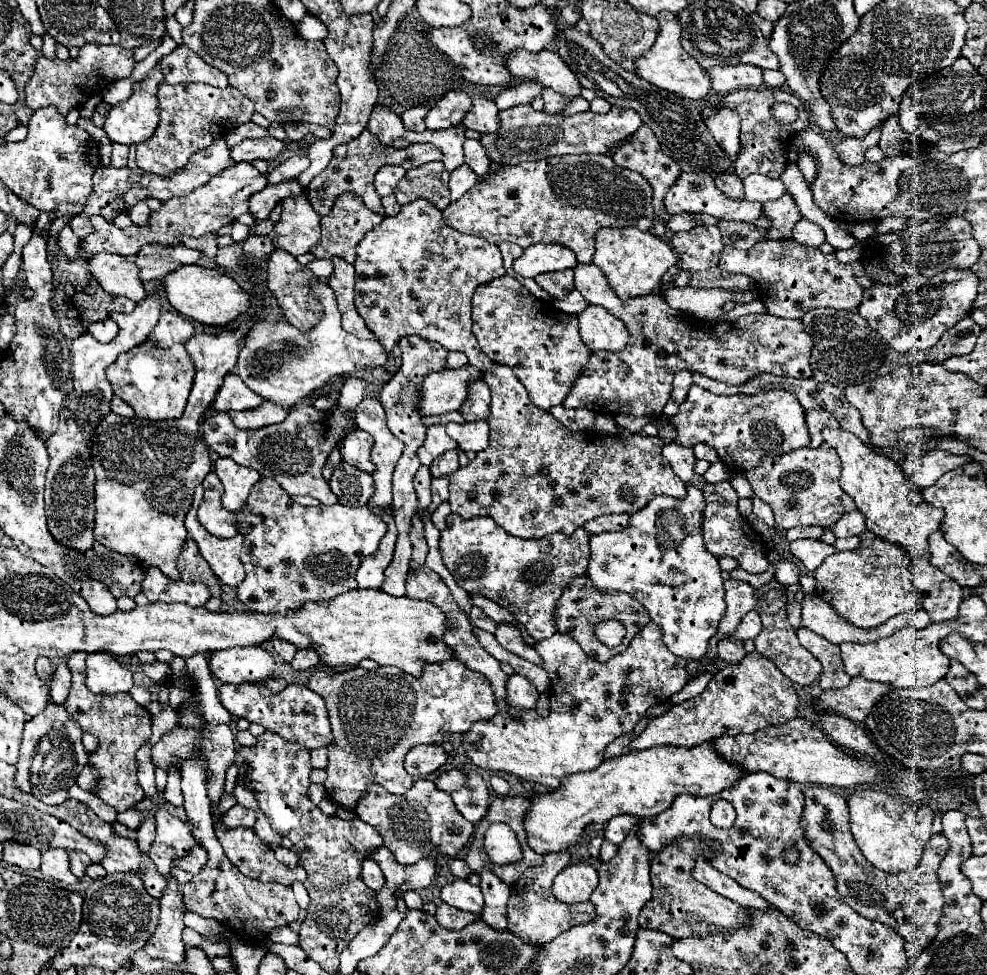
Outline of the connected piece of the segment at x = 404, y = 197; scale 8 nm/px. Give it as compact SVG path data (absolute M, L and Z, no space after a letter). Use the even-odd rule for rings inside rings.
M424 163L418 169L406 171L404 179L398 183L396 201L400 205L412 203L416 199L426 199L434 203L434 207L444 209L448 205L448 171L444 169L444 163Z

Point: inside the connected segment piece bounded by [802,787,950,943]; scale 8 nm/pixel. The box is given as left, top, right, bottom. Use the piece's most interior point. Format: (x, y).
(910, 903)

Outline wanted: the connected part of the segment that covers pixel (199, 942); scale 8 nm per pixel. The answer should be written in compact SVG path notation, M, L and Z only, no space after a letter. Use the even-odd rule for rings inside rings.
M190 927L184 929L184 933L182 933L182 941L184 941L186 947L198 947L198 949L202 949L204 953L206 953L206 947L208 947L208 943L210 943L210 941L202 939L202 935L198 935L198 933L196 933L194 929L190 929Z

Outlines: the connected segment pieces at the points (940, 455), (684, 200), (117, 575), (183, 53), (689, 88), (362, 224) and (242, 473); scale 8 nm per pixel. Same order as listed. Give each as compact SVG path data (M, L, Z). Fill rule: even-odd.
M930 451L930 453L918 455L918 457L906 455L902 461L902 469L912 483L916 483L920 487L930 487L944 473L948 473L964 463L968 463L968 461L946 455L946 451Z
M682 171L678 175L676 183L666 193L664 209L670 215L688 211L688 213L706 213L706 215L712 215L712 217L724 219L724 221L750 221L750 223L762 215L760 203L750 203L746 199L742 199L742 201L726 199L726 195L722 195L722 191L718 191L718 187L714 185L714 179L710 175L706 175L706 173L686 173L686 171Z
M94 541L94 545L84 555L90 577L104 583L116 599L122 595L134 599L140 593L146 567L134 555L116 553L98 541Z
M180 45L174 53L162 57L156 67L162 67L166 83L208 83L212 87L228 87L226 75L216 67L210 67L202 61L200 55Z
M660 11L658 13L658 23L660 23L660 33L656 43L644 51L638 59L634 59L636 75L660 89L666 89L670 93L676 93L684 99L704 99L710 91L710 79L706 79L704 69L696 63L694 57L690 57L682 45L680 45L680 23L674 13L670 11Z
M340 195L336 199L336 205L334 205L334 211L330 211L330 215L322 217L320 221L320 227L322 227L322 237L316 245L310 247L310 253L314 253L314 257L326 257L326 259L332 259L334 255L346 259L348 263L354 263L356 259L356 245L358 241L370 231L374 229L376 225L382 223L382 215L376 215L372 211L368 211L368 207L356 197L356 195Z
M220 457L214 463L214 473L224 485L222 493L222 507L228 511L240 511L242 505L246 503L246 497L250 489L258 483L260 475L254 469L246 469L238 463L234 463L228 457Z

